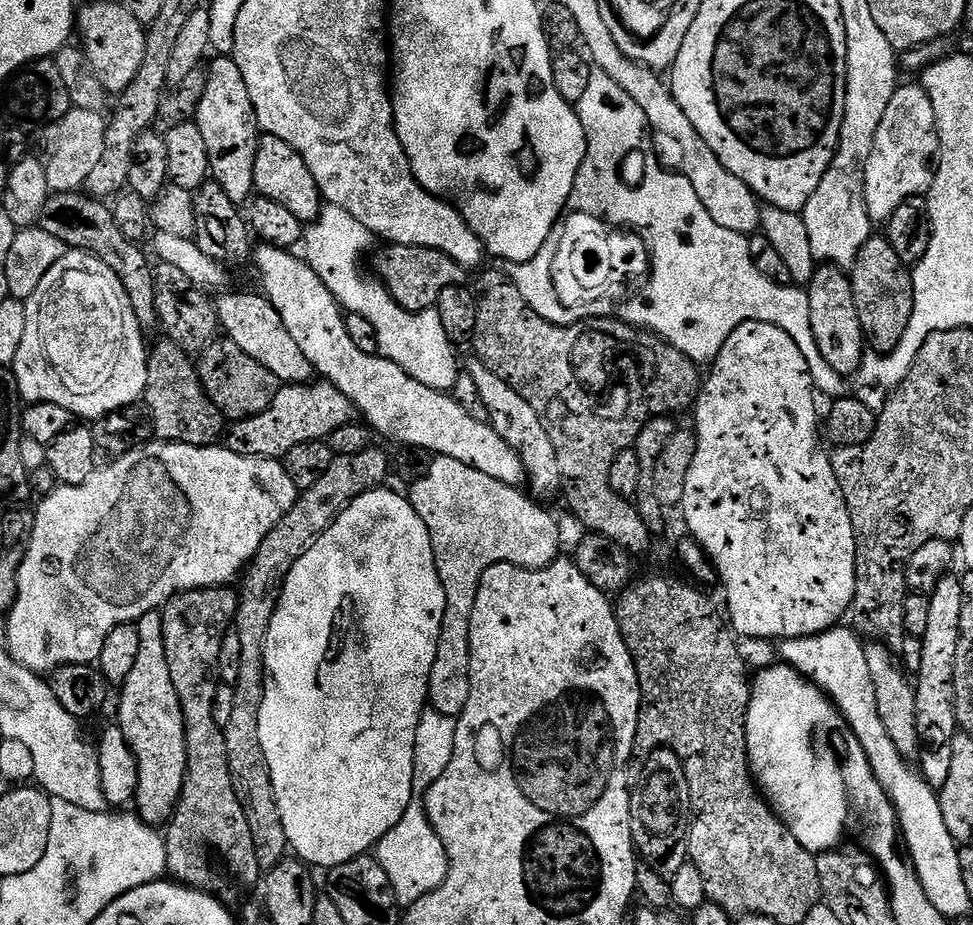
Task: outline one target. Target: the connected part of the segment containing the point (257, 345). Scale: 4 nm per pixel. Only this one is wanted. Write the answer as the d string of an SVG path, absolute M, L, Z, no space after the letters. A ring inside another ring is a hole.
M225 291L221 300L215 301L216 313L220 319L220 327L223 335L238 346L238 350L246 350L254 362L262 362L274 378L278 378L281 385L307 384L313 379L314 369L312 364L302 354L298 342L290 330L286 330L286 322L282 322L282 314L274 310L274 306L268 301L267 296L256 292L228 292Z

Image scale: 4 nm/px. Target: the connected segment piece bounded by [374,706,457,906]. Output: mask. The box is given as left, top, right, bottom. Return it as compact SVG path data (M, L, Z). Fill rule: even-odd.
M431 706L425 707L422 718L418 722L418 734L414 734L414 790L410 806L406 806L406 814L402 814L402 822L394 826L380 839L374 849L376 861L386 870L390 878L390 886L394 886L396 902L407 906L418 902L418 898L426 898L442 882L448 873L448 855L446 846L442 846L442 838L428 821L428 811L424 809L424 793L446 774L446 766L450 766L450 758L454 758L454 734L457 717L442 714Z

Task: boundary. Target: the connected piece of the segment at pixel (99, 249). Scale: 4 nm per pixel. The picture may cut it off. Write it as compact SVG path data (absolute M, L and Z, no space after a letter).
M83 191L52 194L38 227L46 230L46 234L54 234L54 238L61 240L69 249L89 252L91 256L106 262L106 266L110 266L110 270L118 274L130 298L130 306L134 306L140 329L146 334L152 334L152 331L160 328L153 261L148 261L147 254L140 249L143 247L137 241L126 238L126 234L118 230L118 222L114 222L112 209L103 199Z

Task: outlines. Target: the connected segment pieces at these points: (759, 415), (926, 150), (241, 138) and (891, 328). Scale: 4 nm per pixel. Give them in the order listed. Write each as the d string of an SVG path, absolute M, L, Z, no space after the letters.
M746 322L726 338L726 346L718 354L718 358L710 365L712 373L700 392L700 401L696 404L696 425L694 431L698 450L694 454L694 463L690 465L690 474L686 474L686 490L684 491L684 520L688 523L687 531L710 554L718 574L720 584L724 588L724 596L728 599L728 616L730 628L737 637L749 636L752 640L793 640L804 636L816 636L827 632L841 623L840 620L849 615L852 599L856 593L856 535L850 522L850 514L846 506L846 498L842 494L842 486L838 486L838 478L832 469L829 453L820 449L822 442L821 425L816 425L817 393L812 386L810 366L806 358L802 358L802 350L798 350L798 342L786 334L776 324L766 322Z
M919 83L897 87L894 98L890 98L890 106L886 106L886 118L882 118L882 126L878 126L878 134L874 138L874 150L870 154L870 162L866 162L866 182L864 197L868 217L874 222L887 222L911 196L924 196L932 187L936 177L936 165L940 155L940 135L936 129L934 106Z
M220 54L215 58L217 60L206 68L206 94L202 94L194 122L202 130L202 138L210 154L211 179L226 192L233 204L244 206L256 192L254 158L262 133L250 102L250 90L246 90L246 81L242 78L242 70L238 70L231 55Z
M876 234L866 242L866 246L862 246L862 250L858 250L858 258L850 269L850 279L854 306L858 306L858 318L862 322L867 347L876 354L893 352L902 334L906 334L906 326L910 326L914 314L918 289L912 284L909 265L894 254L894 246L890 246L887 238Z

